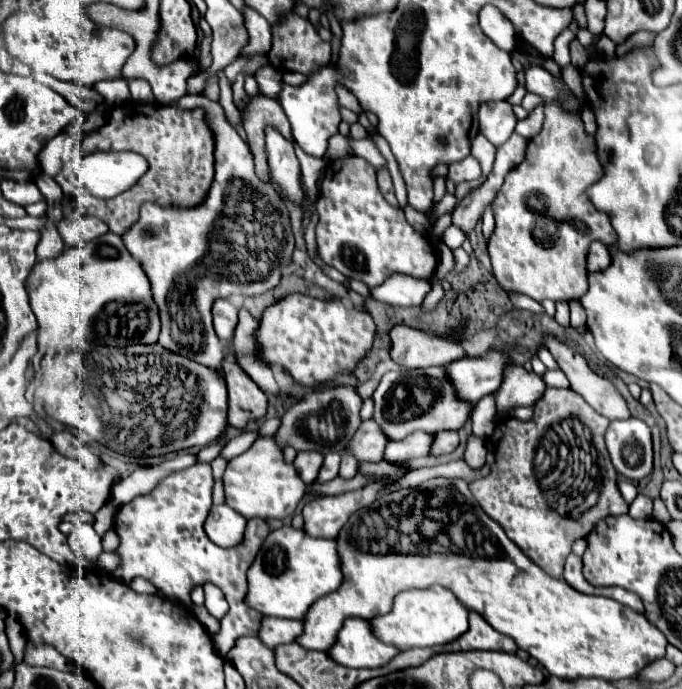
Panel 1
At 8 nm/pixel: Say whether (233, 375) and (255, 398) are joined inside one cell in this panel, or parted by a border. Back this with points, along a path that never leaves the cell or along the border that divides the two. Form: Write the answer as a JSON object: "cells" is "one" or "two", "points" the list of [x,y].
{"cells":"one","points":[[247,384]]}

